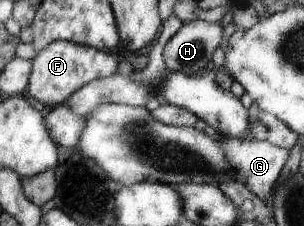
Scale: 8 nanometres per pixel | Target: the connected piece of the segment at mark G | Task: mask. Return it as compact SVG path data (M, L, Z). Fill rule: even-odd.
M222 137L219 142L221 142L222 149L225 151L230 168L234 170L234 178L243 181L247 188L265 203L268 196L272 194L275 182L280 177L282 168L287 162L288 149L253 138L243 140Z

